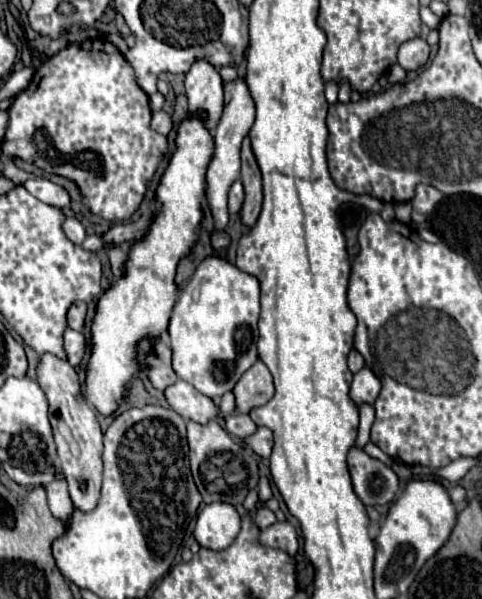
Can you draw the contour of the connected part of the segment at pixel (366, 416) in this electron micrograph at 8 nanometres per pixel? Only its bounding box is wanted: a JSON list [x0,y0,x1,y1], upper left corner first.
[357,404,375,448]

